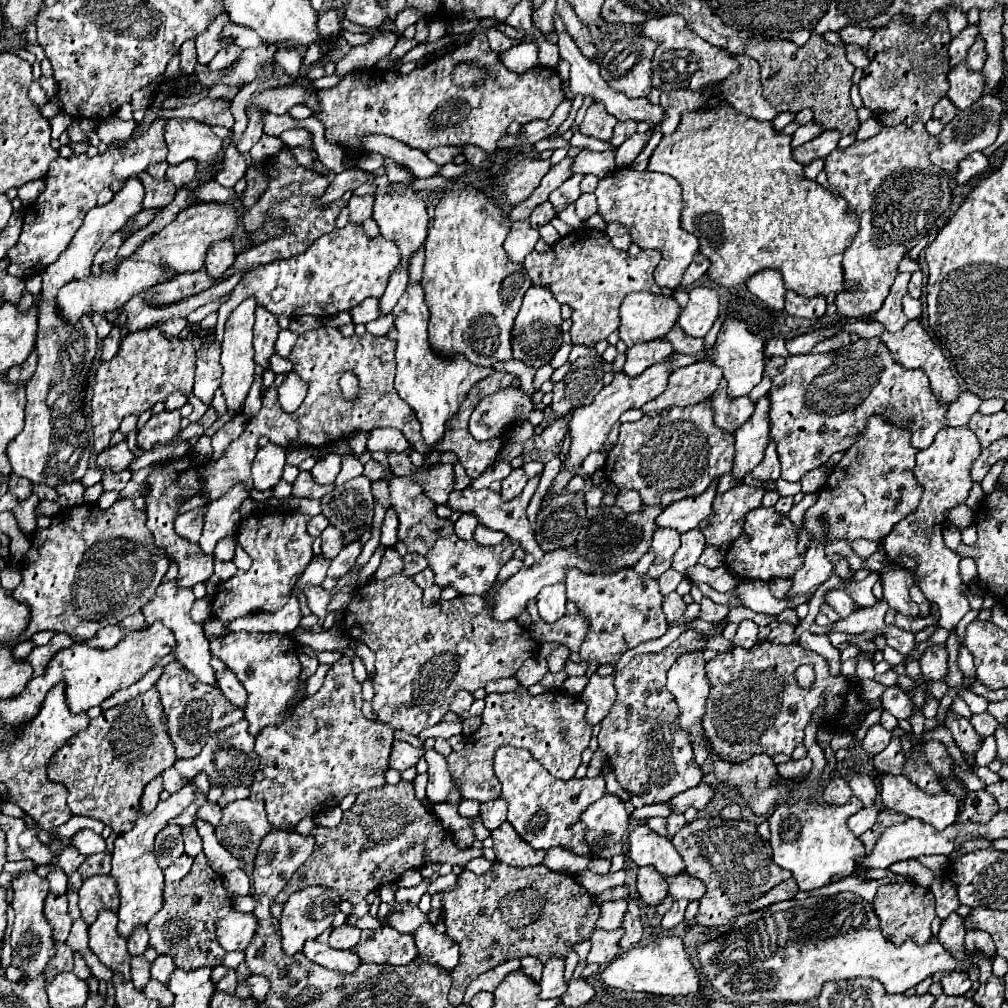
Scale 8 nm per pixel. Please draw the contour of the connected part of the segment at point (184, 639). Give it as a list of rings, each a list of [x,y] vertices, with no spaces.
[[[170,580],[170,582],[164,582],[158,586],[158,592],[154,596],[154,600],[150,604],[146,604],[146,608],[142,608],[142,614],[146,618],[146,626],[150,626],[152,622],[160,620],[164,626],[168,626],[172,630],[172,634],[176,636],[176,646],[172,648],[172,656],[190,672],[194,674],[200,682],[206,682],[210,686],[218,686],[218,680],[214,676],[214,670],[210,666],[210,658],[212,658],[212,652],[208,648],[208,640],[204,638],[204,632],[202,632],[202,626],[196,624],[192,618],[190,618],[190,606],[194,602],[194,594],[190,588],[178,588],[176,586],[176,580]]]

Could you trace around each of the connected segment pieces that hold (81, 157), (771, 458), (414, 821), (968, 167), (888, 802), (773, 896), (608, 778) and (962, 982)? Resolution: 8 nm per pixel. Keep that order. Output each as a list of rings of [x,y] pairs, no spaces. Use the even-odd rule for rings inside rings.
[[[156,118],[144,132],[140,132],[138,136],[132,136],[126,144],[126,140],[116,140],[104,154],[96,154],[94,158],[88,158],[86,154],[72,154],[68,158],[58,158],[54,160],[54,164],[50,164],[50,170],[44,178],[44,192],[36,198],[34,204],[24,208],[24,224],[22,224],[22,234],[18,238],[18,242],[8,250],[8,274],[18,276],[18,278],[28,278],[32,274],[40,274],[48,264],[52,264],[70,244],[70,240],[74,238],[74,232],[82,226],[82,220],[86,216],[86,212],[96,206],[96,196],[112,186],[112,182],[118,180],[126,180],[130,176],[140,176],[142,172],[148,170],[150,164],[158,164],[166,158],[166,142],[162,140],[164,136],[164,126],[166,126],[166,118]]]
[[[772,442],[766,446],[764,460],[752,470],[752,478],[760,480],[760,482],[780,478],[780,462],[778,462],[778,454],[776,454],[776,448],[774,448]]]
[[[404,780],[394,786],[384,784],[378,790],[358,794],[354,806],[344,812],[336,828],[318,826],[312,836],[316,838],[314,852],[274,898],[274,904],[284,904],[290,894],[308,886],[338,890],[342,900],[358,904],[368,892],[396,882],[406,870],[430,862],[466,866],[472,858],[482,856],[482,850],[458,848],[452,842],[452,834],[444,830],[434,812],[416,800],[414,782]]]
[[[974,152],[974,154],[968,154],[960,164],[958,164],[960,172],[956,176],[956,184],[964,184],[968,182],[972,176],[984,172],[988,168],[988,158],[982,154],[982,152]]]
[[[882,776],[880,798],[888,810],[930,822],[936,830],[954,824],[958,816],[956,796],[948,792],[942,792],[942,796],[926,796],[926,792],[918,792],[906,776]]]
[[[788,878],[788,880],[780,882],[778,886],[774,886],[770,892],[766,892],[766,896],[762,896],[760,900],[753,902],[750,905],[750,910],[753,912],[760,910],[760,908],[766,908],[766,906],[770,906],[770,904],[774,904],[774,902],[790,900],[790,898],[794,898],[796,892],[798,892],[798,886],[794,884],[794,878]]]
[[[604,767],[602,770],[602,775],[606,782],[606,790],[609,793],[617,795],[624,802],[629,800],[629,793],[621,788],[620,784],[616,780],[614,771],[611,768]]]
[[[952,972],[952,974],[946,974],[942,980],[940,980],[940,984],[942,984],[942,988],[944,988],[944,994],[948,994],[948,996],[960,996],[960,994],[966,994],[968,990],[970,990],[970,986],[972,986],[972,982],[970,982],[970,978],[968,978],[968,974],[964,972]]]

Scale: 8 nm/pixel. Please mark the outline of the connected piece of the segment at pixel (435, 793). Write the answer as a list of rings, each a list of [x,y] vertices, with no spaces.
[[[428,750],[424,752],[424,758],[428,762],[428,786],[426,786],[426,794],[430,798],[432,804],[436,802],[446,802],[450,792],[454,790],[454,782],[452,776],[446,768],[446,758],[440,756],[436,750]]]

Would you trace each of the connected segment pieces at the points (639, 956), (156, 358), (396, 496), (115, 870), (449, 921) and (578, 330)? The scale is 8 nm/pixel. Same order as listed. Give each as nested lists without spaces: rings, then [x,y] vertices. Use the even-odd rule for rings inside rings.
[[[662,936],[646,946],[636,946],[630,952],[620,954],[614,958],[606,970],[598,974],[600,982],[610,988],[620,988],[628,992],[650,992],[650,994],[698,994],[700,990],[700,976],[694,968],[684,942],[678,936]]]
[[[156,322],[150,328],[130,332],[122,336],[118,354],[102,362],[96,370],[94,386],[92,386],[92,432],[94,432],[94,452],[102,452],[108,446],[112,434],[120,428],[124,416],[150,410],[156,402],[164,402],[172,392],[182,392],[186,398],[192,394],[194,382],[194,360],[196,352],[212,340],[212,336],[194,336],[186,338],[166,338],[160,330],[164,322]]]
[[[394,476],[388,480],[390,488],[390,504],[398,514],[398,540],[402,540],[408,552],[422,554],[428,560],[430,570],[434,572],[434,580],[440,588],[452,586],[458,594],[482,596],[492,584],[500,568],[512,558],[518,548],[510,538],[498,546],[480,546],[476,540],[460,540],[454,532],[454,522],[448,518],[440,518],[436,514],[436,504],[426,496],[424,488],[416,484],[410,476]]]
[[[192,780],[182,786],[182,790],[170,794],[168,800],[158,802],[152,814],[144,816],[138,814],[138,820],[130,832],[124,832],[114,842],[112,852],[112,872],[110,876],[116,880],[118,886],[118,898],[120,898],[120,910],[118,910],[118,934],[122,938],[128,938],[138,926],[146,926],[150,918],[162,908],[162,886],[164,876],[154,856],[154,838],[156,834],[166,826],[166,822],[174,816],[178,816],[192,800],[194,800],[194,784]]]
[[[496,862],[494,868],[490,868],[490,872],[480,876],[466,868],[458,876],[456,886],[440,892],[440,896],[442,896],[446,936],[460,946],[458,966],[450,972],[454,982],[448,994],[448,1002],[452,1006],[462,1004],[464,990],[472,980],[476,980],[480,974],[488,972],[490,968],[496,968],[506,960],[534,956],[534,958],[540,958],[542,964],[546,964],[550,958],[556,958],[556,956],[566,958],[572,952],[574,944],[590,938],[596,918],[600,914],[600,906],[592,904],[590,892],[582,884],[578,884],[572,876],[554,872],[542,864],[528,866],[528,868],[512,868],[508,864]]]
[[[574,230],[562,240],[558,240],[548,252],[530,252],[524,260],[532,282],[536,286],[550,284],[552,294],[560,304],[572,308],[572,344],[592,346],[598,340],[608,338],[620,326],[620,304],[632,292],[650,292],[660,294],[658,284],[654,282],[654,270],[660,262],[658,250],[642,250],[638,256],[630,258],[626,252],[616,250],[606,240],[606,234],[600,230]]]

